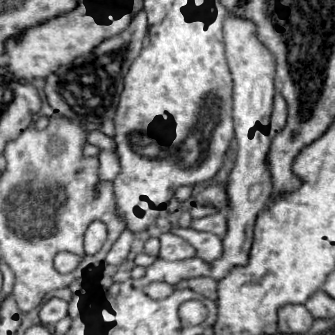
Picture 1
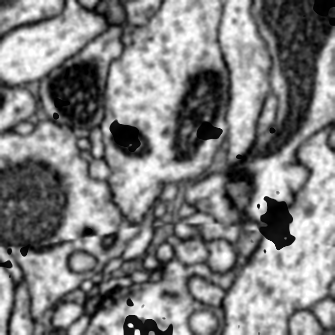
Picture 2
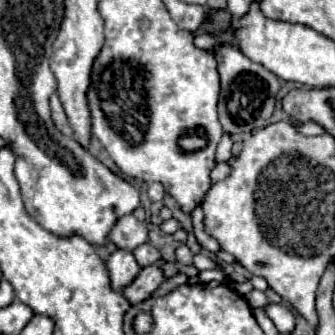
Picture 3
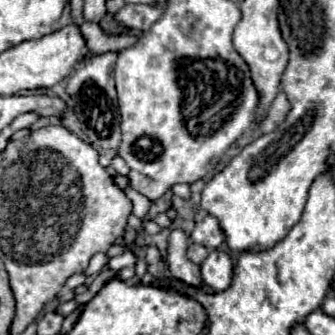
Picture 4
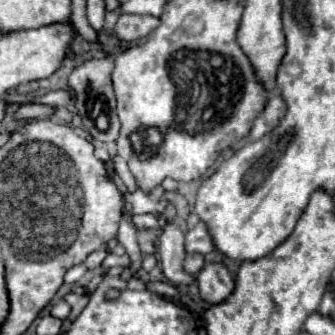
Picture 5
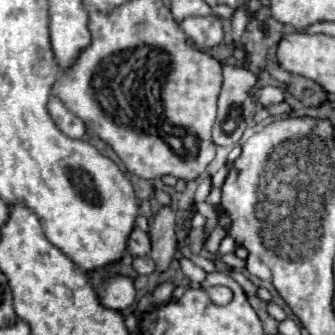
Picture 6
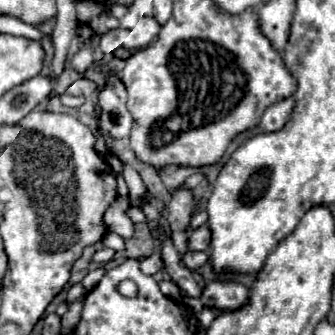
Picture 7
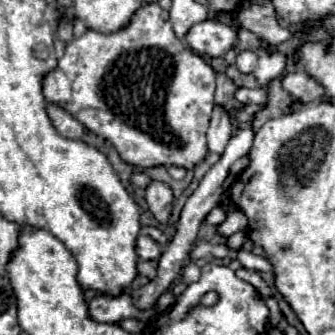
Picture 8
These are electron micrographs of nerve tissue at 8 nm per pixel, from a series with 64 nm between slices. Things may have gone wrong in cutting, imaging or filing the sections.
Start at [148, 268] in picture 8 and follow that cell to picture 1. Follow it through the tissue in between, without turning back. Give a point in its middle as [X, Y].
[175, 249]

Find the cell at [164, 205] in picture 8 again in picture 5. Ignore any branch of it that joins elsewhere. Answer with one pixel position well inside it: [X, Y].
[172, 249]

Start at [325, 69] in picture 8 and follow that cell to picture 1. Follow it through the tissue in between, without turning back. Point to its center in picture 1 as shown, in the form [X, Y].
[32, 56]

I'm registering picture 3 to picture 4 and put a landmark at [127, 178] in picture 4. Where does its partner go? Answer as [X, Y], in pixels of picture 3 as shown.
[210, 173]

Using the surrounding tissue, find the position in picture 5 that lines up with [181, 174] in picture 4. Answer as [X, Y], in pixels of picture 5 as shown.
[176, 173]

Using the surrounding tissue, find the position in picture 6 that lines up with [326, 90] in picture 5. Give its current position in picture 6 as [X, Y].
[8, 90]

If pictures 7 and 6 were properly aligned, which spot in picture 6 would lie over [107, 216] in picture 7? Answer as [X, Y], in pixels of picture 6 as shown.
[236, 218]

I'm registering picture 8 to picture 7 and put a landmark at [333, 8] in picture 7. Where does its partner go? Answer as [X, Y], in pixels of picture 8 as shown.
[8, 12]

